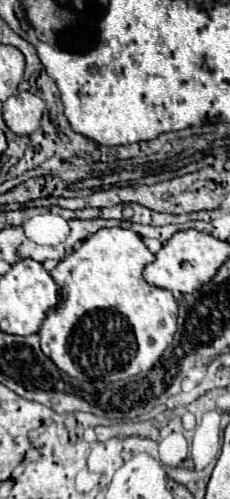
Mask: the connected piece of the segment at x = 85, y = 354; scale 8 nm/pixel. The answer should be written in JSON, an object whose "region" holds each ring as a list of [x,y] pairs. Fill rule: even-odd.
{"region":[[[99,229],[87,237],[79,249],[59,261],[51,271],[51,277],[61,285],[67,299],[55,309],[55,317],[47,317],[39,329],[43,353],[67,375],[81,381],[121,381],[149,371],[173,341],[179,311],[171,291],[153,287],[143,279],[143,267],[153,261],[155,255],[131,229]]]}

